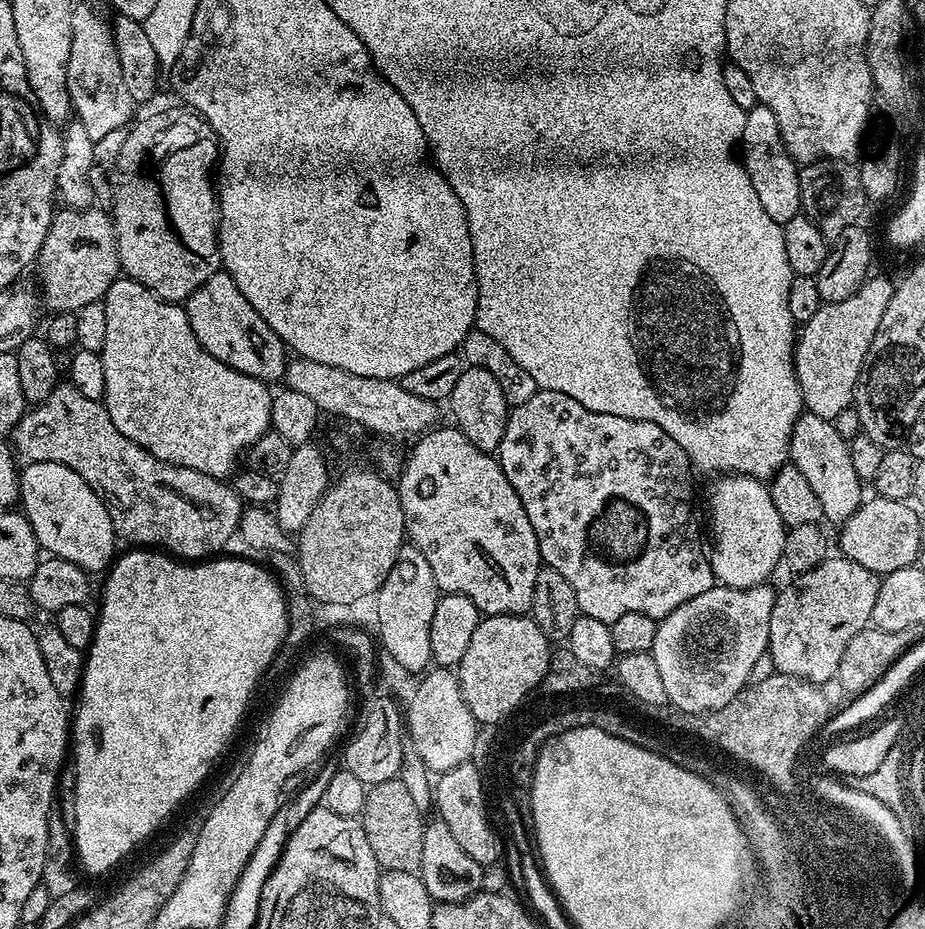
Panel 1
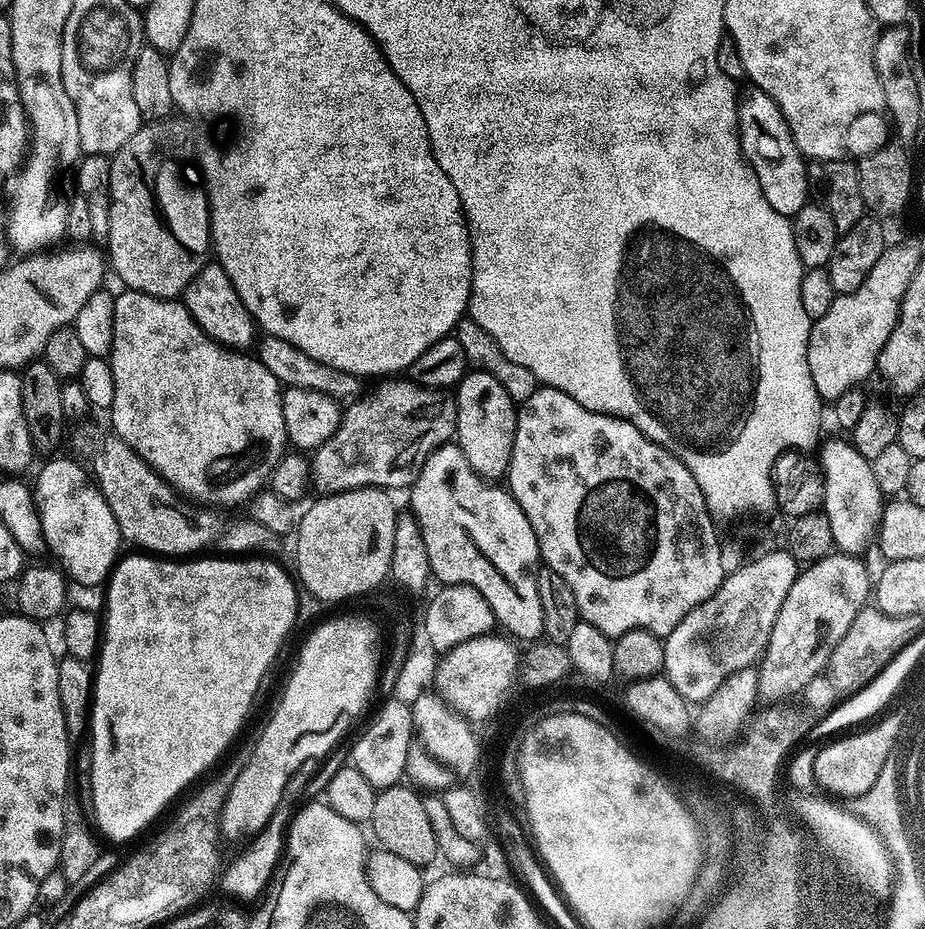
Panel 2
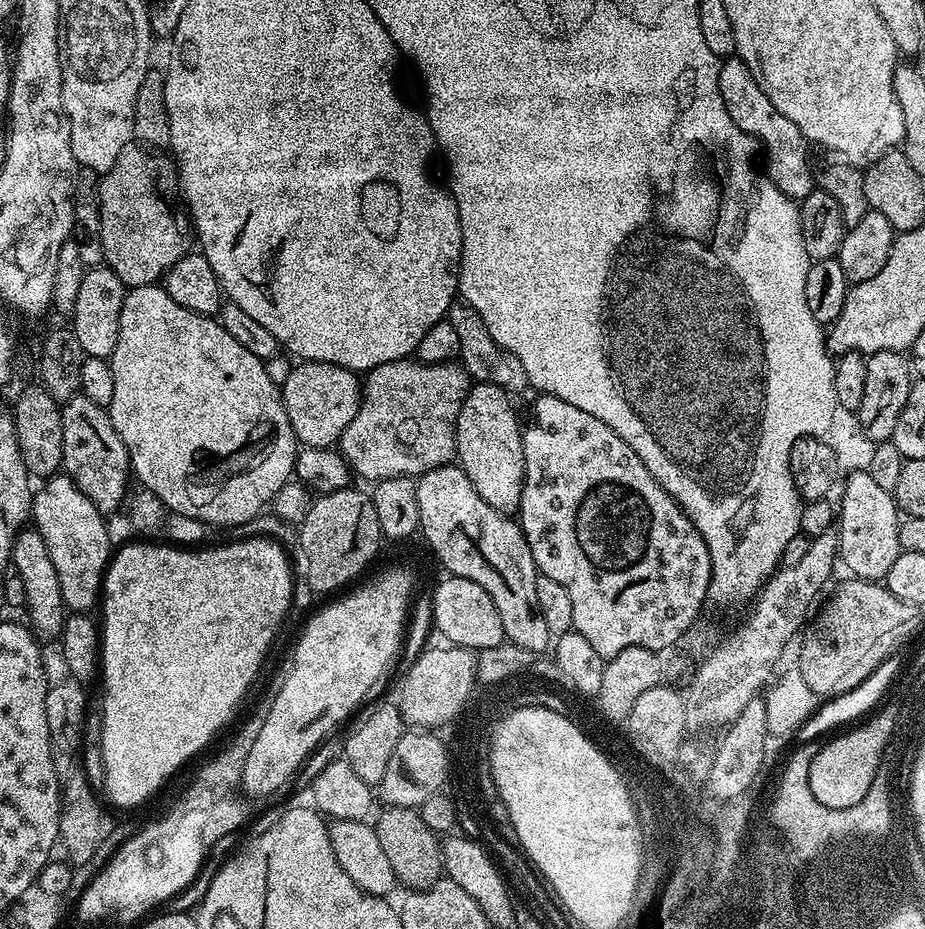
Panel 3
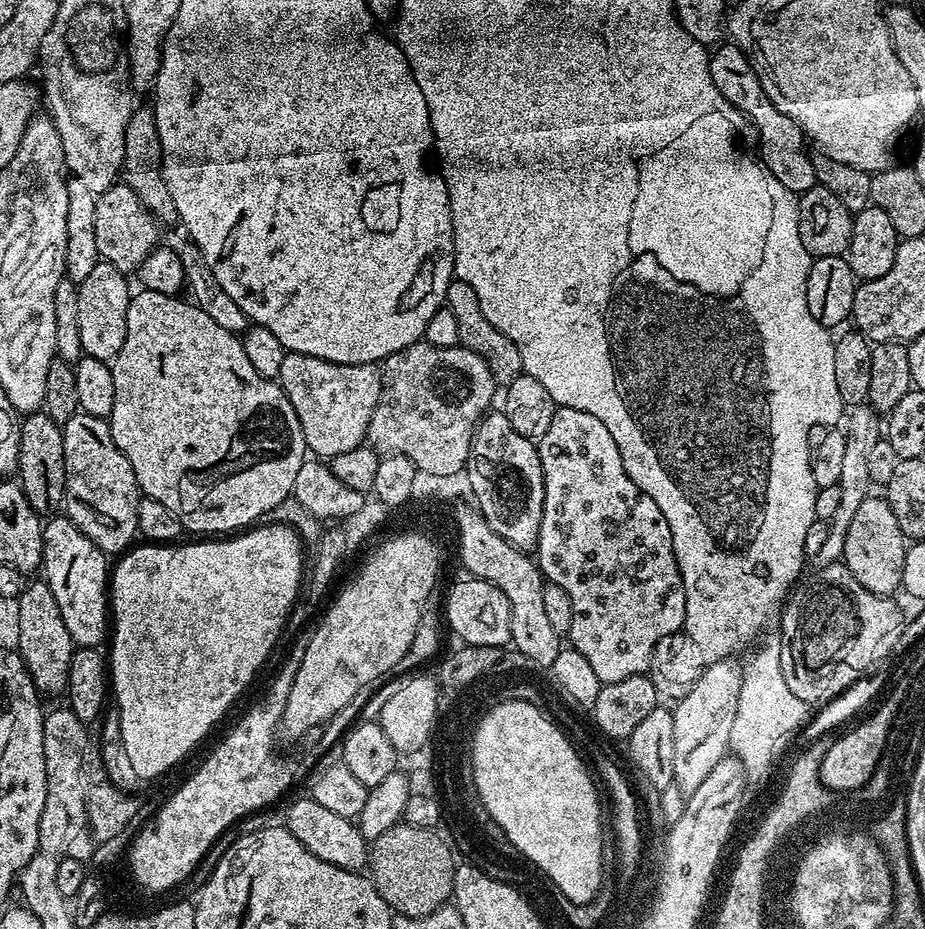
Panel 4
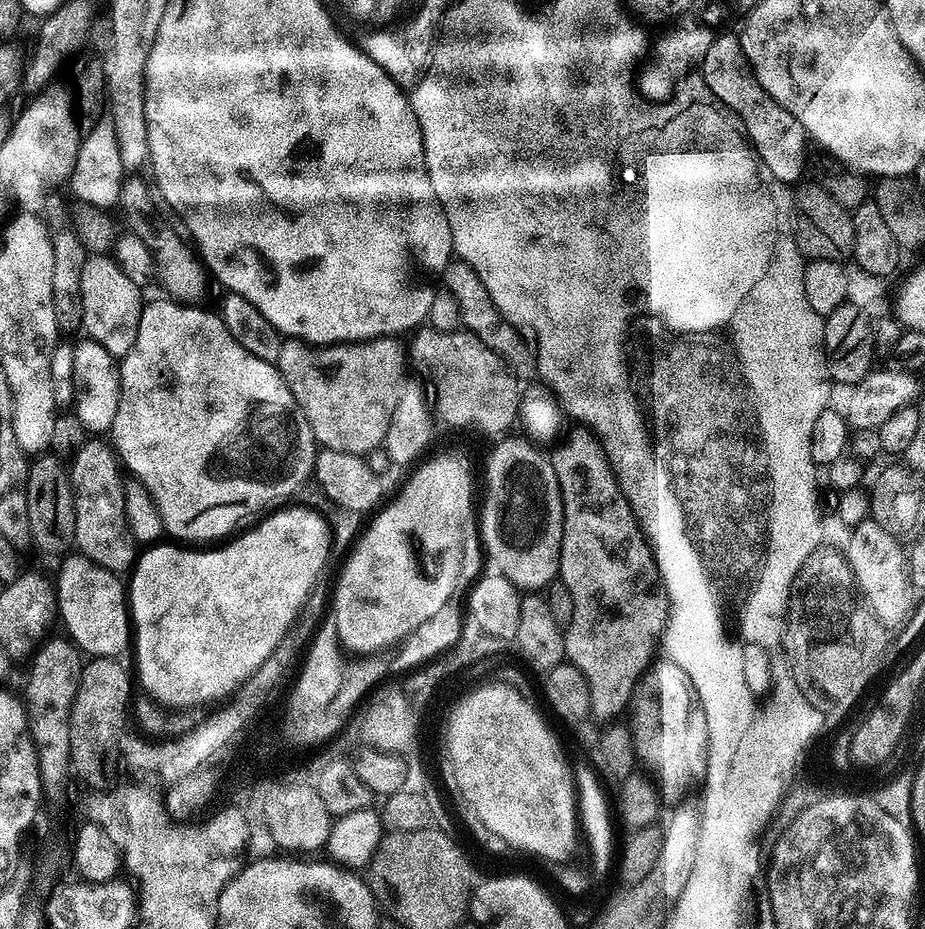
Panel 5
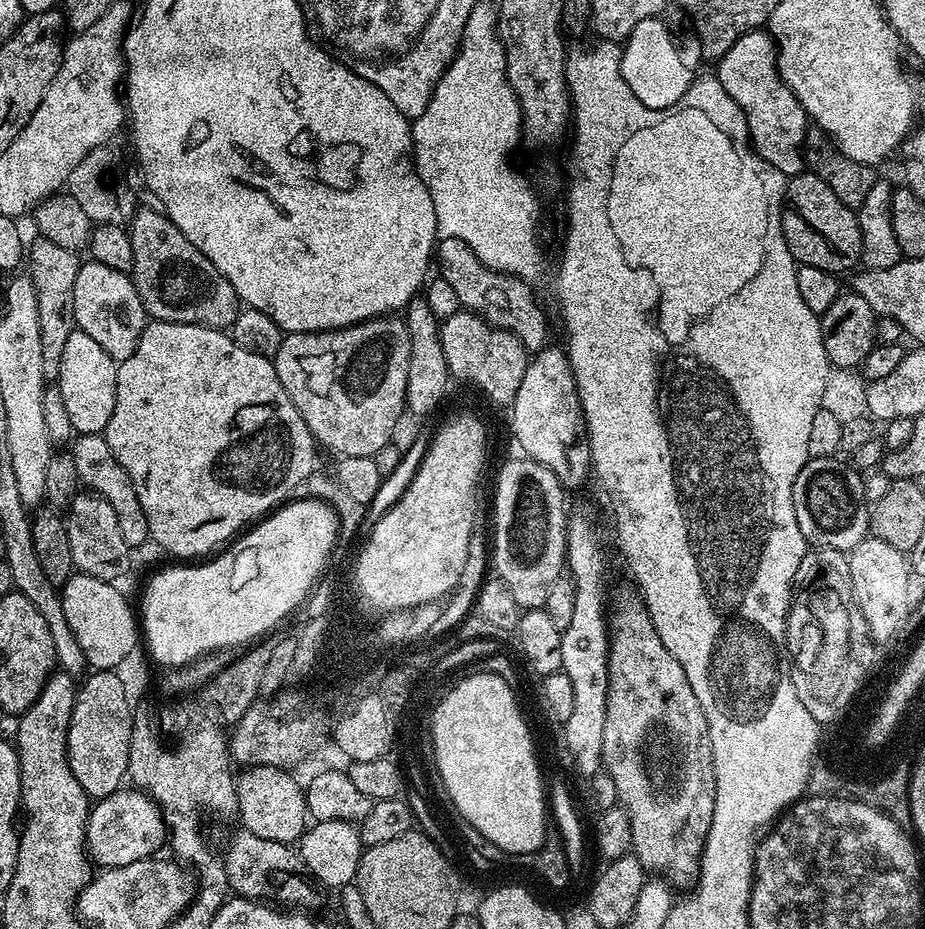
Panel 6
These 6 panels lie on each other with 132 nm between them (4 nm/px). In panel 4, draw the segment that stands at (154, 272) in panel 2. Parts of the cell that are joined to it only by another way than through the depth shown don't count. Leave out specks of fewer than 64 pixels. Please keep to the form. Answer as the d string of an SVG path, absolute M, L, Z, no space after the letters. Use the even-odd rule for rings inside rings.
M117 182L94 200L94 242L98 242L101 261L112 264L125 274L135 273L140 263L161 243L157 222L140 204L140 199L130 190L130 186Z

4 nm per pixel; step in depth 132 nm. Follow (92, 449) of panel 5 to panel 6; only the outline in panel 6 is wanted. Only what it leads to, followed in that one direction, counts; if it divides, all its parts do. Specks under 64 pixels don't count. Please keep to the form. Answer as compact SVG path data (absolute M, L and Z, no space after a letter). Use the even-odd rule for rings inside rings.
M77 491L72 504L66 510L66 523L75 571L99 580L119 581L119 576L128 568L130 549L122 538L122 529L118 526L118 514L114 514L114 506L110 506L106 498L94 491Z

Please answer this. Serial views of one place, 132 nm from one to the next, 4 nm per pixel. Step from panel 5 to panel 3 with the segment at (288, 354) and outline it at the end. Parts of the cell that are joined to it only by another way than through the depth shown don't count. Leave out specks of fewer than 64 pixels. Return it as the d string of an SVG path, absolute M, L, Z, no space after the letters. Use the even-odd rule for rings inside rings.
M306 360L292 367L286 382L280 388L280 396L284 399L284 409L297 441L305 448L331 448L339 441L346 426L354 422L354 414L358 414L362 380L349 368Z

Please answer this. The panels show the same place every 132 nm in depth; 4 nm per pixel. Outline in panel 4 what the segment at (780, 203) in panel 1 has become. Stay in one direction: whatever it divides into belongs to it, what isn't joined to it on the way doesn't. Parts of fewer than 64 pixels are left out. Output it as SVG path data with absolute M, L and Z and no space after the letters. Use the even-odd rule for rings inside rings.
M735 42L721 43L711 53L708 69L710 78L714 86L718 86L722 98L726 98L726 102L730 102L748 117L754 132L756 128L757 134L760 135L758 155L770 170L770 174L774 174L774 178L778 178L778 182L782 182L786 190L797 194L817 187L812 157L807 151L804 153L804 132L789 116L783 116L778 106L770 102L766 90L762 90L762 82L758 82L754 66L750 66L744 51Z

